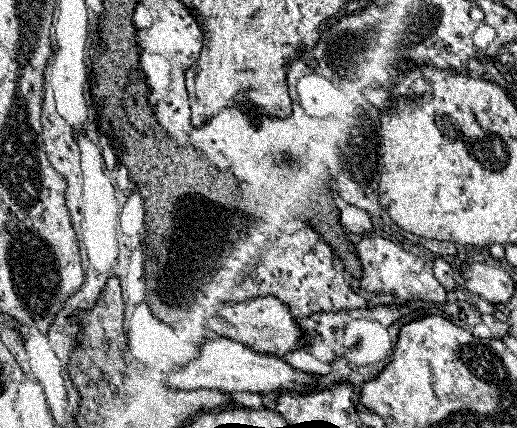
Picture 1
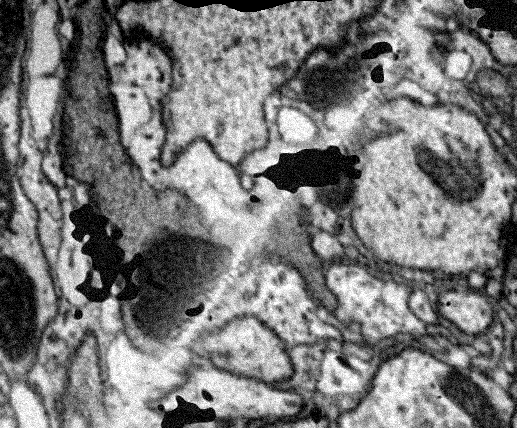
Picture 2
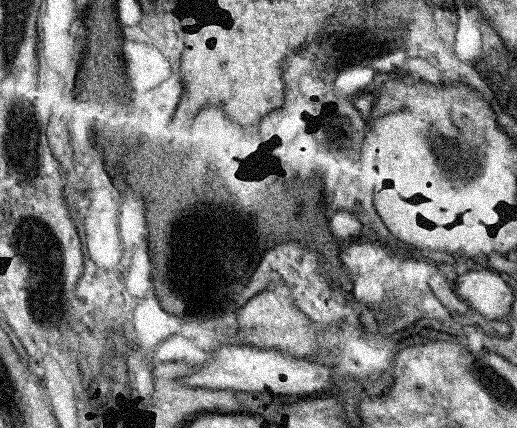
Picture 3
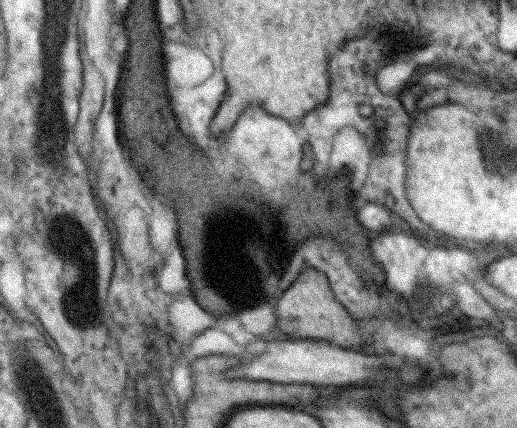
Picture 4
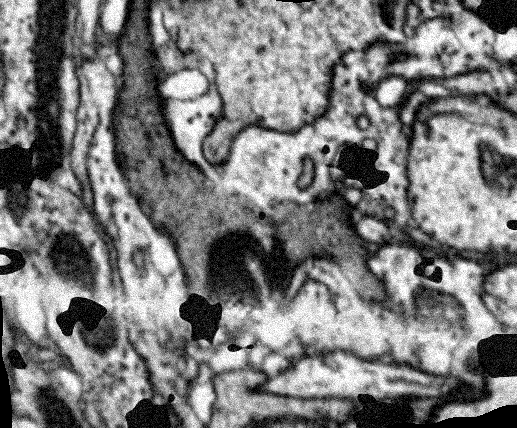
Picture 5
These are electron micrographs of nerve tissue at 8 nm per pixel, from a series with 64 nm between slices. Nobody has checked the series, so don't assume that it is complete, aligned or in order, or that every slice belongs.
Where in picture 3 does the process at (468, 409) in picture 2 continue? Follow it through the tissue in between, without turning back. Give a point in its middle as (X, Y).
(447, 406)

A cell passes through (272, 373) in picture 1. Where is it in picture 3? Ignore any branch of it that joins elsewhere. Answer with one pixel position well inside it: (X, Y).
(246, 369)

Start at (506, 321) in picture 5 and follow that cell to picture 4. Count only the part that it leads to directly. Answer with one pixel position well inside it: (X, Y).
(496, 298)

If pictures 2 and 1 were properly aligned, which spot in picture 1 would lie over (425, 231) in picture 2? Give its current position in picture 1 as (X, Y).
(451, 205)

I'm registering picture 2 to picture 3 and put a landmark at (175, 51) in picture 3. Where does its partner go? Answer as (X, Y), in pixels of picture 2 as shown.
(160, 92)

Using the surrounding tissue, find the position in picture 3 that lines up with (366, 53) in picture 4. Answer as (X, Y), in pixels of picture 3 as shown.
(324, 60)

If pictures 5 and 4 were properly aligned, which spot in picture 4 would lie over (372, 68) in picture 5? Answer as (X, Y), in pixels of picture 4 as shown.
(377, 57)

